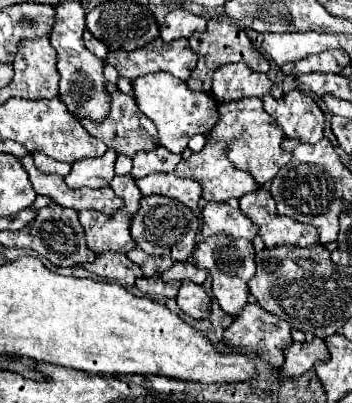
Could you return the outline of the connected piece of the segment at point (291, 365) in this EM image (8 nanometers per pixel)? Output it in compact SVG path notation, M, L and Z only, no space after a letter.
M311 338L309 342L293 342L285 352L285 364L281 368L283 376L297 378L303 372L311 370L315 362L329 360L327 346L321 338Z

